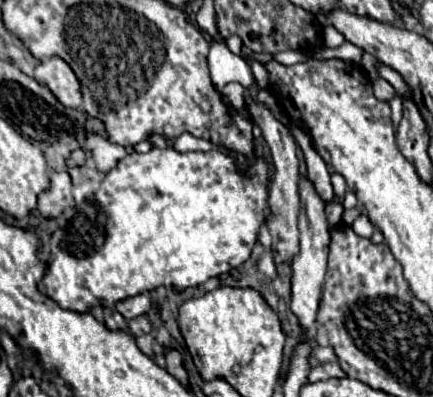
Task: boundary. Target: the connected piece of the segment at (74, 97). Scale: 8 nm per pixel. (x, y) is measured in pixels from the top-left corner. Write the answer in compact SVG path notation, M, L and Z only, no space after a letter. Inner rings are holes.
M58 56L44 60L36 66L34 78L44 84L52 94L68 108L80 108L82 104L82 92L80 82L74 76L72 68Z

